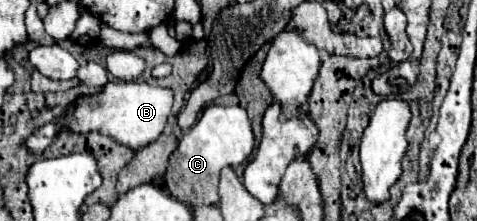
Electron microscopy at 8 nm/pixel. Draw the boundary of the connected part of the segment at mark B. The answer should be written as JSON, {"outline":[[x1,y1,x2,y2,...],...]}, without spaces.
{"outline":[[107,82,107,86,93,96,83,96,75,102,73,110,51,124,45,124,35,134,27,138,27,148,35,154,41,154,57,136,57,130,61,126,69,126,75,132,101,132,119,144,129,146,131,150,139,150,147,146,149,142,157,140,167,124,167,116,171,114,173,106,173,90,163,86,153,86,147,82]]}

